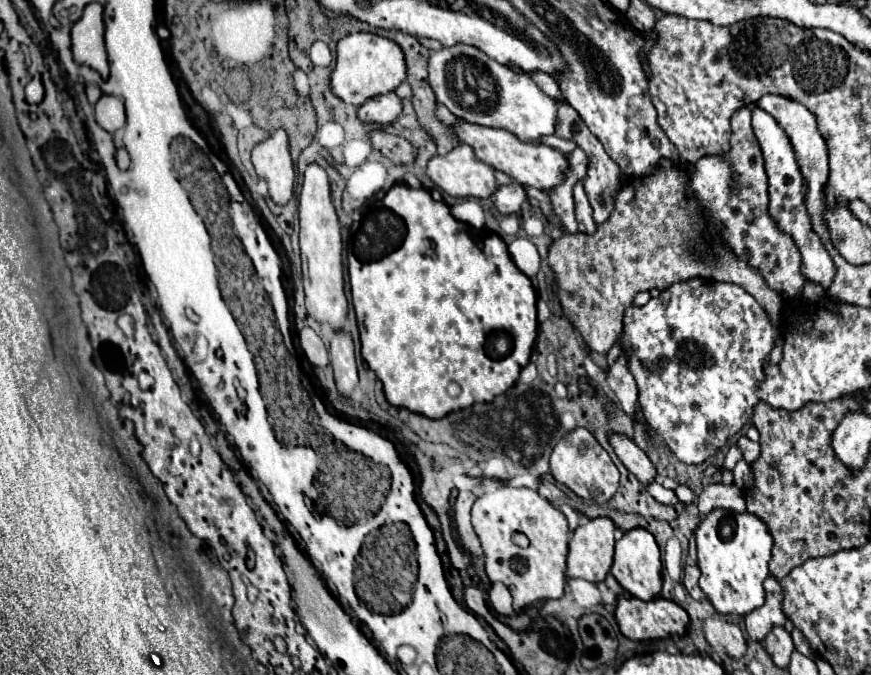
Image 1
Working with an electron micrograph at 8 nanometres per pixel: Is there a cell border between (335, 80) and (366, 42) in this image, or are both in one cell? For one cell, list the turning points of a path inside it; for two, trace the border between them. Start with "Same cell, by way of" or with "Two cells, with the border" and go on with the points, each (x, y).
Same cell, by way of (359, 67)

